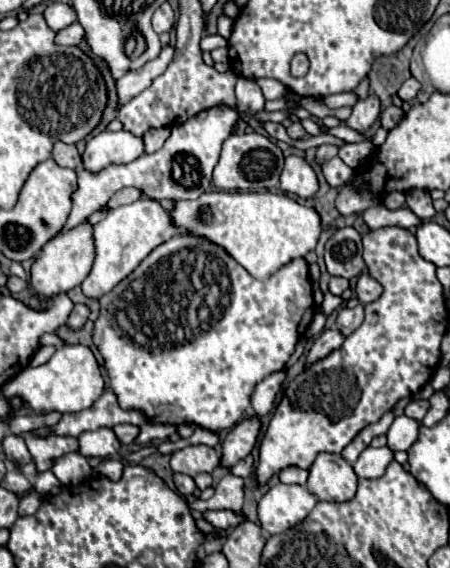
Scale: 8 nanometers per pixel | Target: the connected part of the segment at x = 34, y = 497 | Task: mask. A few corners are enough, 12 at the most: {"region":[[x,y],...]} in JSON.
{"region":[[33,491],[19,501],[19,515],[33,515],[41,505]]}

